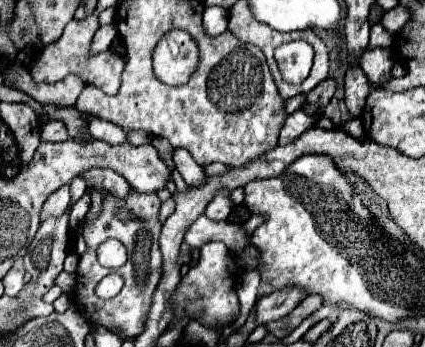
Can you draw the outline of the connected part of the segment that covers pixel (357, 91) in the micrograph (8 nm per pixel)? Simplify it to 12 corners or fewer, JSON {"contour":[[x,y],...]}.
{"contour":[[360,66],[345,74],[344,101],[358,119],[372,83]]}

